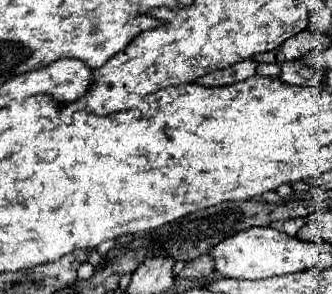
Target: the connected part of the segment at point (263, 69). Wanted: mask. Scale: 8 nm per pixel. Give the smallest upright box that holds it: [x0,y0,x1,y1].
[256,63,281,78]

